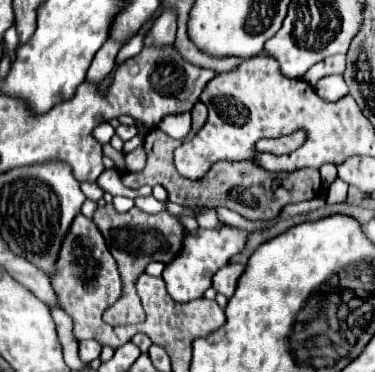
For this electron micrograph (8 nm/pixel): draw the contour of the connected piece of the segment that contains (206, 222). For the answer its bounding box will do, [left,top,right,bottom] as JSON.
[197,209,223,229]

